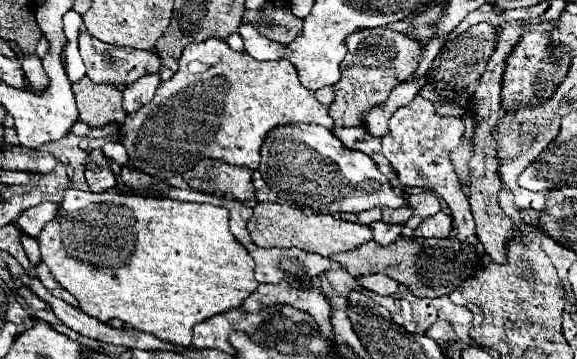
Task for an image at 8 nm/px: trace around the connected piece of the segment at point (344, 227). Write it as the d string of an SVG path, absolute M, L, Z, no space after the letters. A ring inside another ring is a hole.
M257 202L253 206L253 216L247 222L247 230L251 234L251 240L261 248L297 246L305 252L315 252L315 254L321 254L325 258L329 258L337 252L353 250L353 248L371 240L371 228L369 226L351 224L351 222L337 220L333 216L321 216L321 214L305 216L299 208L285 206L285 204L273 204L273 202Z

